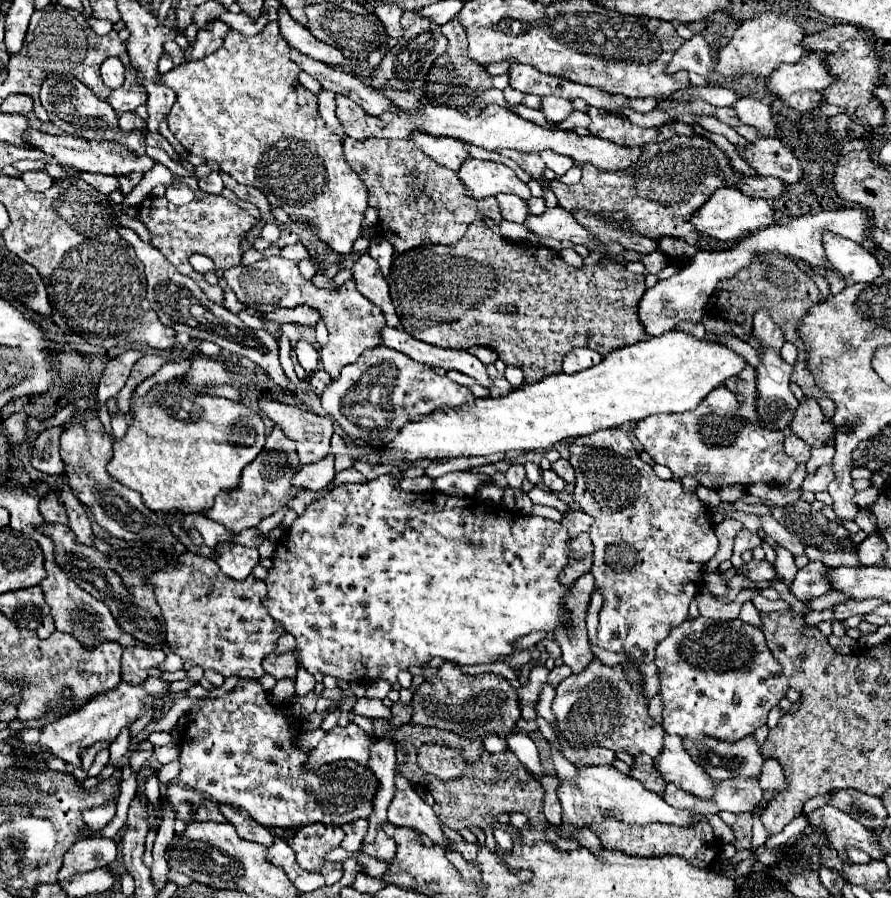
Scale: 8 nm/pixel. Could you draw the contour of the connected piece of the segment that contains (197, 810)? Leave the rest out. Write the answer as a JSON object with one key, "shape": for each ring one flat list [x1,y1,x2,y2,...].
{"shape":[[169,784,167,786,167,800,159,800,155,806,155,816,163,818,165,814,165,802,171,804,173,814,177,820,183,820,185,824,189,822,227,822,225,816,221,814,217,802,209,798,207,794,197,794,195,790,189,790,181,784]]}

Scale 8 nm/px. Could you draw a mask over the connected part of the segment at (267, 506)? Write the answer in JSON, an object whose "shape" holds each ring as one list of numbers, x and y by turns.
{"shape":[[275,426,267,436,267,444,261,450,261,454,243,470,239,488,233,492,221,492,215,498,213,508,207,510,205,516,235,532,257,526,263,518,275,514,279,508,283,508,291,498,295,498,303,490,291,484,291,478,299,472,299,468,301,462,297,458,297,448,289,438,285,438,281,428]]}

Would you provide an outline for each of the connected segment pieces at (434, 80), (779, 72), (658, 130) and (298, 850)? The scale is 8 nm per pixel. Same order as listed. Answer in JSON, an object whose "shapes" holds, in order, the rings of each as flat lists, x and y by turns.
{"shapes":[[[457,18,443,24,441,32,449,40,449,48,429,68,423,92,425,92,425,100,429,100,431,104,437,104,437,106,451,104,451,106,459,108,463,104,471,104,471,100,473,100,471,92,485,92,485,90,493,88,493,76,485,70,485,66,471,62,471,58,465,54,465,50,467,50,465,28,461,26,461,22,457,22]],[[809,52,801,62,781,64,769,76,769,90,795,110,813,110,823,102,823,90,837,82,829,74,825,56]],[[589,108,587,112,591,116,591,126,589,132,593,136,599,138,607,138,615,144,621,146,641,146,647,142,661,142,671,138,673,134,685,134,685,136,693,136,693,128,689,124,683,122,675,122,669,126,655,126,655,128,639,128,633,126,627,118,611,114,611,112,603,112,597,108]],[[309,824,297,828,293,836,283,836,283,838,293,848,297,862,303,870,319,872,325,864,325,856,341,844,345,832,341,830,341,826]]]}

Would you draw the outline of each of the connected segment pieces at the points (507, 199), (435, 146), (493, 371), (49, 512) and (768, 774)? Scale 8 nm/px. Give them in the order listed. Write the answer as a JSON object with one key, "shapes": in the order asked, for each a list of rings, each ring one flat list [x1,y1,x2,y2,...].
{"shapes":[[[497,194,495,198,497,198,497,202,499,202,503,220,523,224,525,218,529,216,529,212,527,212,527,202,525,202,525,200,521,200,521,198,513,196,513,194]],[[413,134,411,142,421,148,427,156,449,170,459,170,461,162,469,158,469,144,461,142,459,138,435,138,427,134]],[[493,364,487,366,487,372,489,372,489,376,493,378,493,388,489,390,493,398,499,398,501,394,507,394,509,390,513,390,513,386,507,382,507,378,505,378]],[[49,494,49,496,41,498,39,512,43,514,47,524,69,524,67,508,57,500,57,494]],[[767,760,763,764,763,774,759,778,759,786,765,790,777,790,777,792,783,792,785,786,789,786,781,766,777,760]]]}

